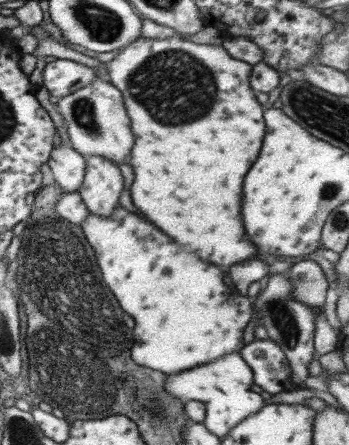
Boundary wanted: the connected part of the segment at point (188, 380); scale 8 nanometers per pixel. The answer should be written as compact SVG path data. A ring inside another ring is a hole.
M237 351L223 355L219 360L207 365L199 365L192 369L169 375L165 389L177 399L197 400L209 403L217 399L221 393L235 393L235 391L249 391L249 385L253 385L253 374L251 369L243 362L242 357Z

